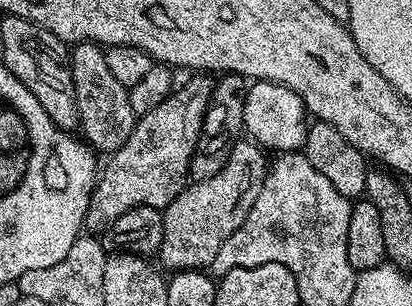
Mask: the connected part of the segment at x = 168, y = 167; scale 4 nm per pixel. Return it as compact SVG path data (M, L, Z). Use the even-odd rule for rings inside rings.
M193 74L188 78L190 79L182 90L180 87L176 92L170 94L167 100L163 100L163 103L159 104L157 108L138 117L127 144L123 144L123 148L119 148L106 161L109 163L103 166L96 179L95 189L91 192L85 213L84 229L90 235L100 235L108 226L115 224L115 220L119 220L119 216L123 216L123 212L127 212L131 208L150 206L164 211L165 207L171 204L171 200L175 200L175 196L179 196L179 192L185 190L187 185L185 177L189 173L189 157L197 147L197 137L201 135L205 111L209 107L215 85L214 79L207 74Z

